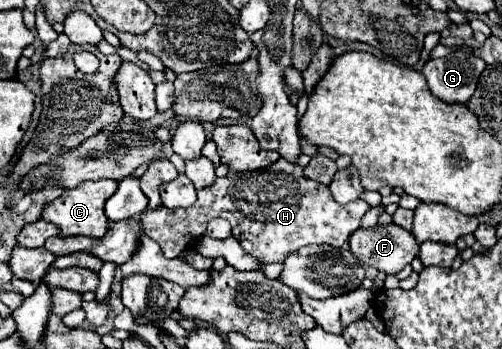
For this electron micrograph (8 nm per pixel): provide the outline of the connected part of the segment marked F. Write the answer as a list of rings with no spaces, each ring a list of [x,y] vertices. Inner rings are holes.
[[[398,224],[358,228],[350,236],[350,252],[366,266],[372,266],[384,274],[398,274],[410,264],[420,250],[420,244],[412,232]]]

